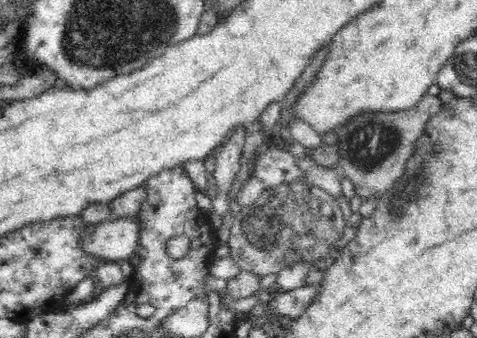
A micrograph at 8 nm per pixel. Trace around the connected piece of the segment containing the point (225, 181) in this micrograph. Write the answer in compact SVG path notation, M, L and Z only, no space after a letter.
M238 126L229 134L228 140L217 152L215 170L212 175L217 193L212 199L212 213L226 216L230 208L230 188L236 180L236 173L240 170L240 159L246 141L246 126Z

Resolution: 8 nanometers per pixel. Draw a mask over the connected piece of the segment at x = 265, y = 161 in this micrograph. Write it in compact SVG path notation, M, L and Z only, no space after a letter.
M280 144L269 148L262 155L255 156L254 166L252 176L261 180L266 189L282 183L304 181L302 169L298 167L298 159L284 150Z

